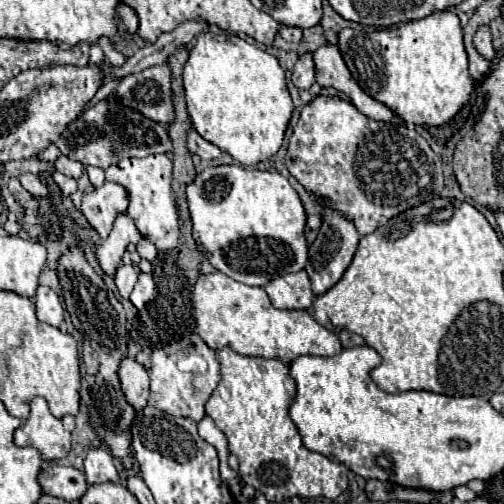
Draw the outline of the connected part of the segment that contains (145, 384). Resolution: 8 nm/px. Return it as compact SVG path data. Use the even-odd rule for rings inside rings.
M125 358L119 368L121 390L133 408L141 408L137 404L147 404L149 398L149 372L133 358Z

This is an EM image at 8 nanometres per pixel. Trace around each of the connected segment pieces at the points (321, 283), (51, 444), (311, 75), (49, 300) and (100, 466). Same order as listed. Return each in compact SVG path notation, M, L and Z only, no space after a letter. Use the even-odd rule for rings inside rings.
M317 198L317 204L321 206L321 220L323 222L321 222L315 242L309 246L309 260L307 260L305 270L309 272L313 292L319 296L321 292L325 292L325 288L331 288L333 284L337 284L337 280L341 280L341 272L345 272L345 268L351 264L353 254L357 250L359 234L357 234L353 222L347 220L341 212L337 212L327 198Z
M35 398L27 422L15 430L15 444L35 446L43 460L59 460L65 458L71 448L71 434L63 428L61 420L49 412L45 398Z
M311 52L303 54L297 60L297 64L293 66L291 80L293 80L293 84L299 90L309 90L311 88L311 84L315 82L315 68L313 68L313 56L311 56Z
M39 286L35 294L35 306L37 306L37 318L41 322L47 322L51 326L61 326L63 322L63 306L55 290L47 286Z
M93 448L85 456L85 478L87 484L103 484L117 482L119 474L115 470L115 458L107 448Z

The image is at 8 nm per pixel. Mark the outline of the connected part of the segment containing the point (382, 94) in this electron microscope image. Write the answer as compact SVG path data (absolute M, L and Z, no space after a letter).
M439 10L421 20L405 22L387 30L343 28L339 32L337 46L361 90L367 92L377 102L391 108L405 122L425 126L447 124L461 110L461 106L467 104L473 92L473 80L467 70L467 52L463 46L463 30L457 14L451 10Z

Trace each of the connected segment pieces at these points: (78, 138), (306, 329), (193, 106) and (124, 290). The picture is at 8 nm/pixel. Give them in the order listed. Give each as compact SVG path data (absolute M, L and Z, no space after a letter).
M113 94L85 110L81 120L69 124L55 146L71 160L81 162L83 166L97 166L101 170L107 170L111 164L117 164L125 156L143 158L149 154L165 154L173 148L169 134L165 132L165 126L161 122L153 122L143 114L131 110Z
M221 272L201 274L193 286L193 316L197 334L213 350L225 346L243 356L279 358L289 364L297 356L335 356L341 352L337 334L313 320L307 310L279 310L259 286L247 286Z
M199 34L183 66L183 88L193 128L245 166L269 160L283 142L293 102L277 58L235 34Z
M121 264L115 274L115 284L119 288L119 294L123 298L129 298L129 292L133 290L133 284L137 282L139 276L139 266L135 264Z

